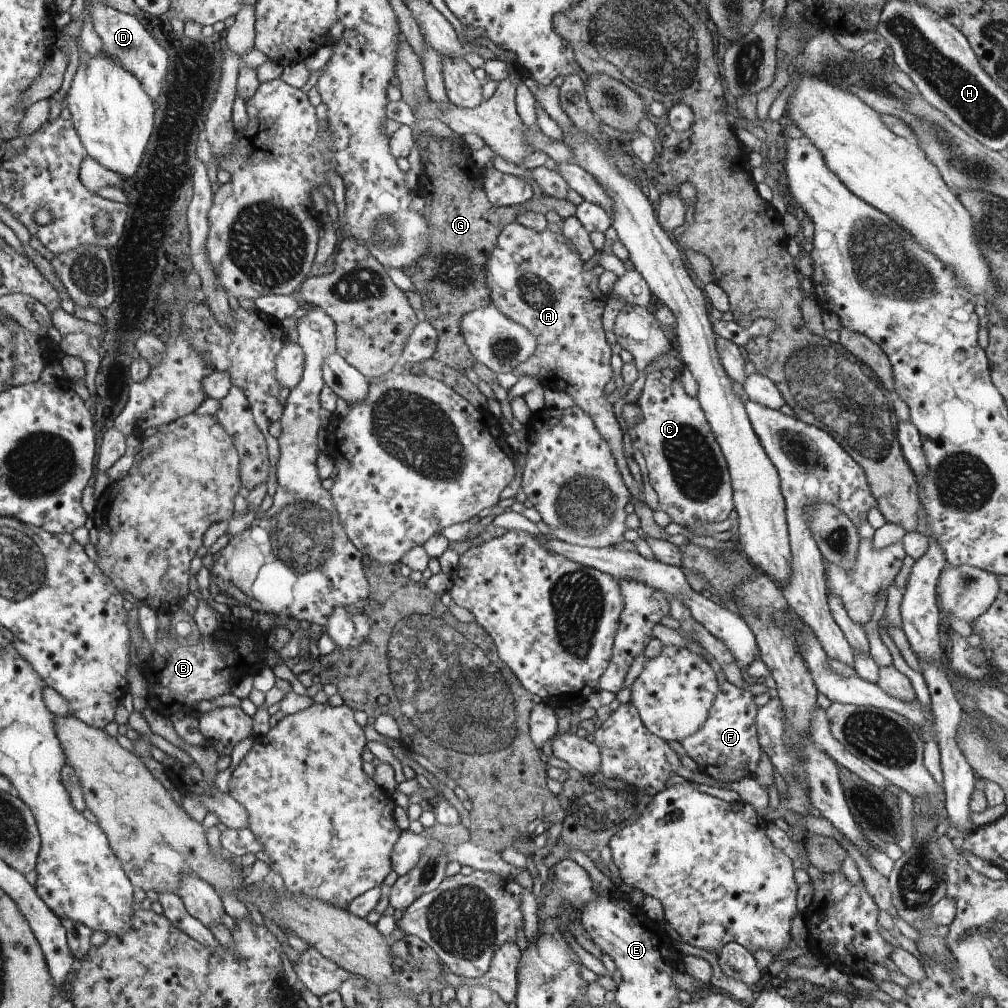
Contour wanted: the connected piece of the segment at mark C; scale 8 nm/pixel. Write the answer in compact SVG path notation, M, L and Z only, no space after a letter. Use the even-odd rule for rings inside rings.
M664 368L648 373L638 406L642 410L641 421L629 430L633 446L641 450L648 469L648 480L658 495L658 510L672 517L673 522L684 527L692 526L694 520L720 522L732 512L732 476L721 445L713 433L712 424L701 406L700 399L691 397L684 388L680 372Z

